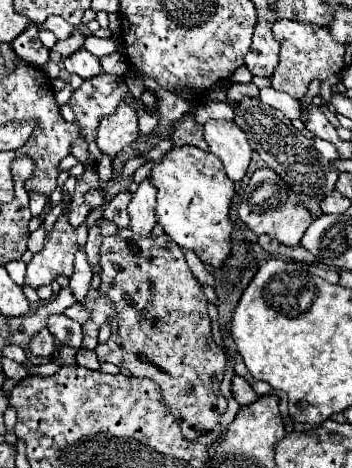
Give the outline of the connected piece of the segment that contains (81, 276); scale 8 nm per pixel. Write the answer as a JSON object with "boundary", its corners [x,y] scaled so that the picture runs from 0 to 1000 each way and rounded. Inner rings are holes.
{"boundary":[[[224,530],[219,543],[213,543],[213,581],[207,590],[196,594],[196,611],[207,615],[207,628],[213,637],[230,645],[253,620],[253,607],[259,607],[259,568],[247,560],[247,547],[241,547],[241,534]]]}

